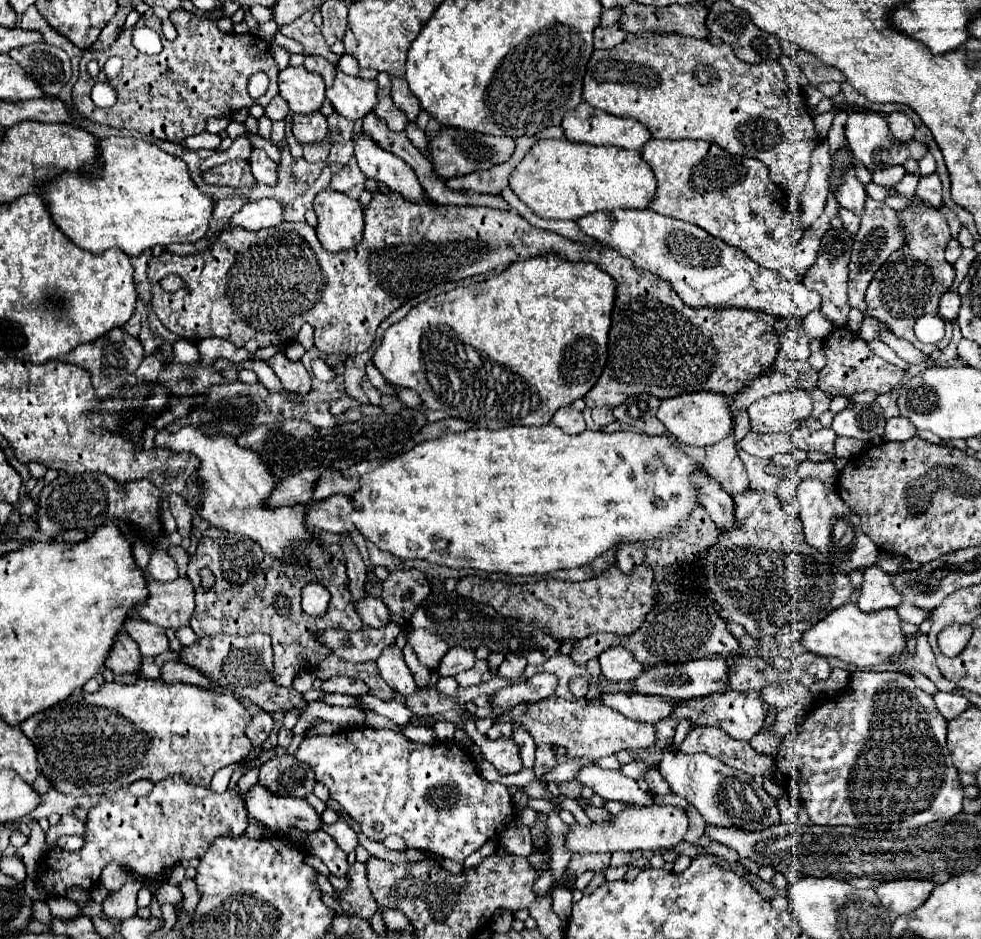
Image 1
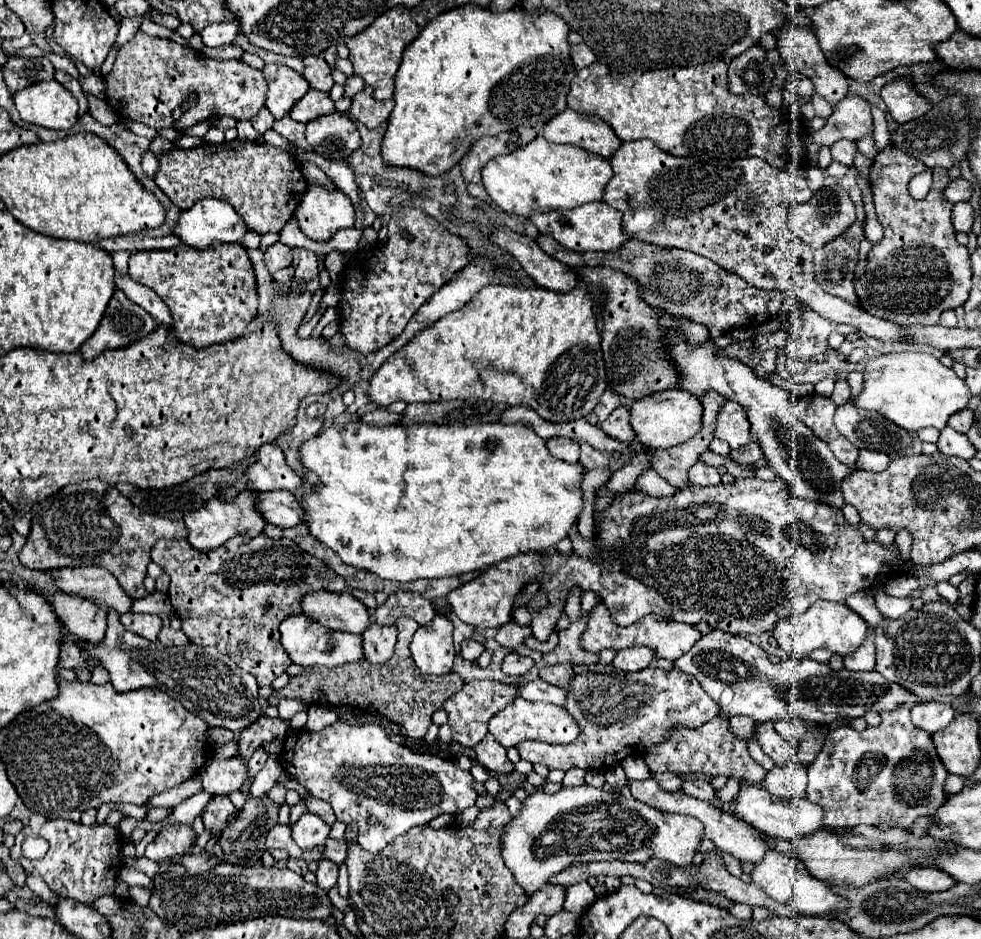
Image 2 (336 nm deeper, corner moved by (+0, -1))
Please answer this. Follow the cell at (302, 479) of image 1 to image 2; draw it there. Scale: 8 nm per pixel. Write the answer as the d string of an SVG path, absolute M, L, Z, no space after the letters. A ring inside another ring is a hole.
M241 492L237 498L233 500L221 500L221 498L213 498L209 500L205 506L193 510L191 514L187 514L187 530L189 530L189 544L197 550L209 552L209 550L217 550L221 544L225 544L225 540L237 536L237 534L245 534L255 538L257 534L263 532L265 528L265 518L261 518L261 514L257 514L257 502L255 498L259 496L259 492Z

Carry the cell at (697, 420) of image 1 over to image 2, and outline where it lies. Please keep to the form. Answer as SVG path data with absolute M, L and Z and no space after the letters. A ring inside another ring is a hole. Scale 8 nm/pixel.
M665 390L653 396L645 396L631 404L631 426L637 432L637 440L647 448L673 448L687 442L701 430L703 406L695 394L685 394L685 390Z

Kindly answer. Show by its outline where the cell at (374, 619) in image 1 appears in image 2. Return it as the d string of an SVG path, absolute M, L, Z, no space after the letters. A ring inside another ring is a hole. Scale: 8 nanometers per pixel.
M315 592L303 600L303 612L325 628L353 634L363 634L365 626L371 622L365 604L349 592Z

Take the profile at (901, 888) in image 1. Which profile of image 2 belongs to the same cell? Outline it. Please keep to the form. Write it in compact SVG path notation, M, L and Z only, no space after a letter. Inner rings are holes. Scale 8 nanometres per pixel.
M933 866L911 868L903 874L903 878L921 892L943 892L955 884L955 880L949 874L945 874L943 870L933 868Z

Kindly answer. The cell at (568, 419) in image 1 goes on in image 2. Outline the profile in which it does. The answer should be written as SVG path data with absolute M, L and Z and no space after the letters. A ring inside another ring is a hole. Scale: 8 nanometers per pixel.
M557 436L557 438L549 438L547 440L547 450L565 462L577 462L579 460L579 444L571 438L565 436Z

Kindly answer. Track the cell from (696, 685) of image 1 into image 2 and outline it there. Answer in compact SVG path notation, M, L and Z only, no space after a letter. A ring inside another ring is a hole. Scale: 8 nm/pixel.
M645 668L637 674L579 674L573 678L573 686L567 690L567 712L581 726L581 734L571 744L545 744L525 740L517 746L523 760L531 764L543 764L549 770L569 770L569 768L605 768L619 764L625 756L635 752L645 752L649 746L665 738L671 726L683 724L689 728L703 726L713 716L717 716L717 704L701 690L701 684L693 674L685 674L677 668Z

